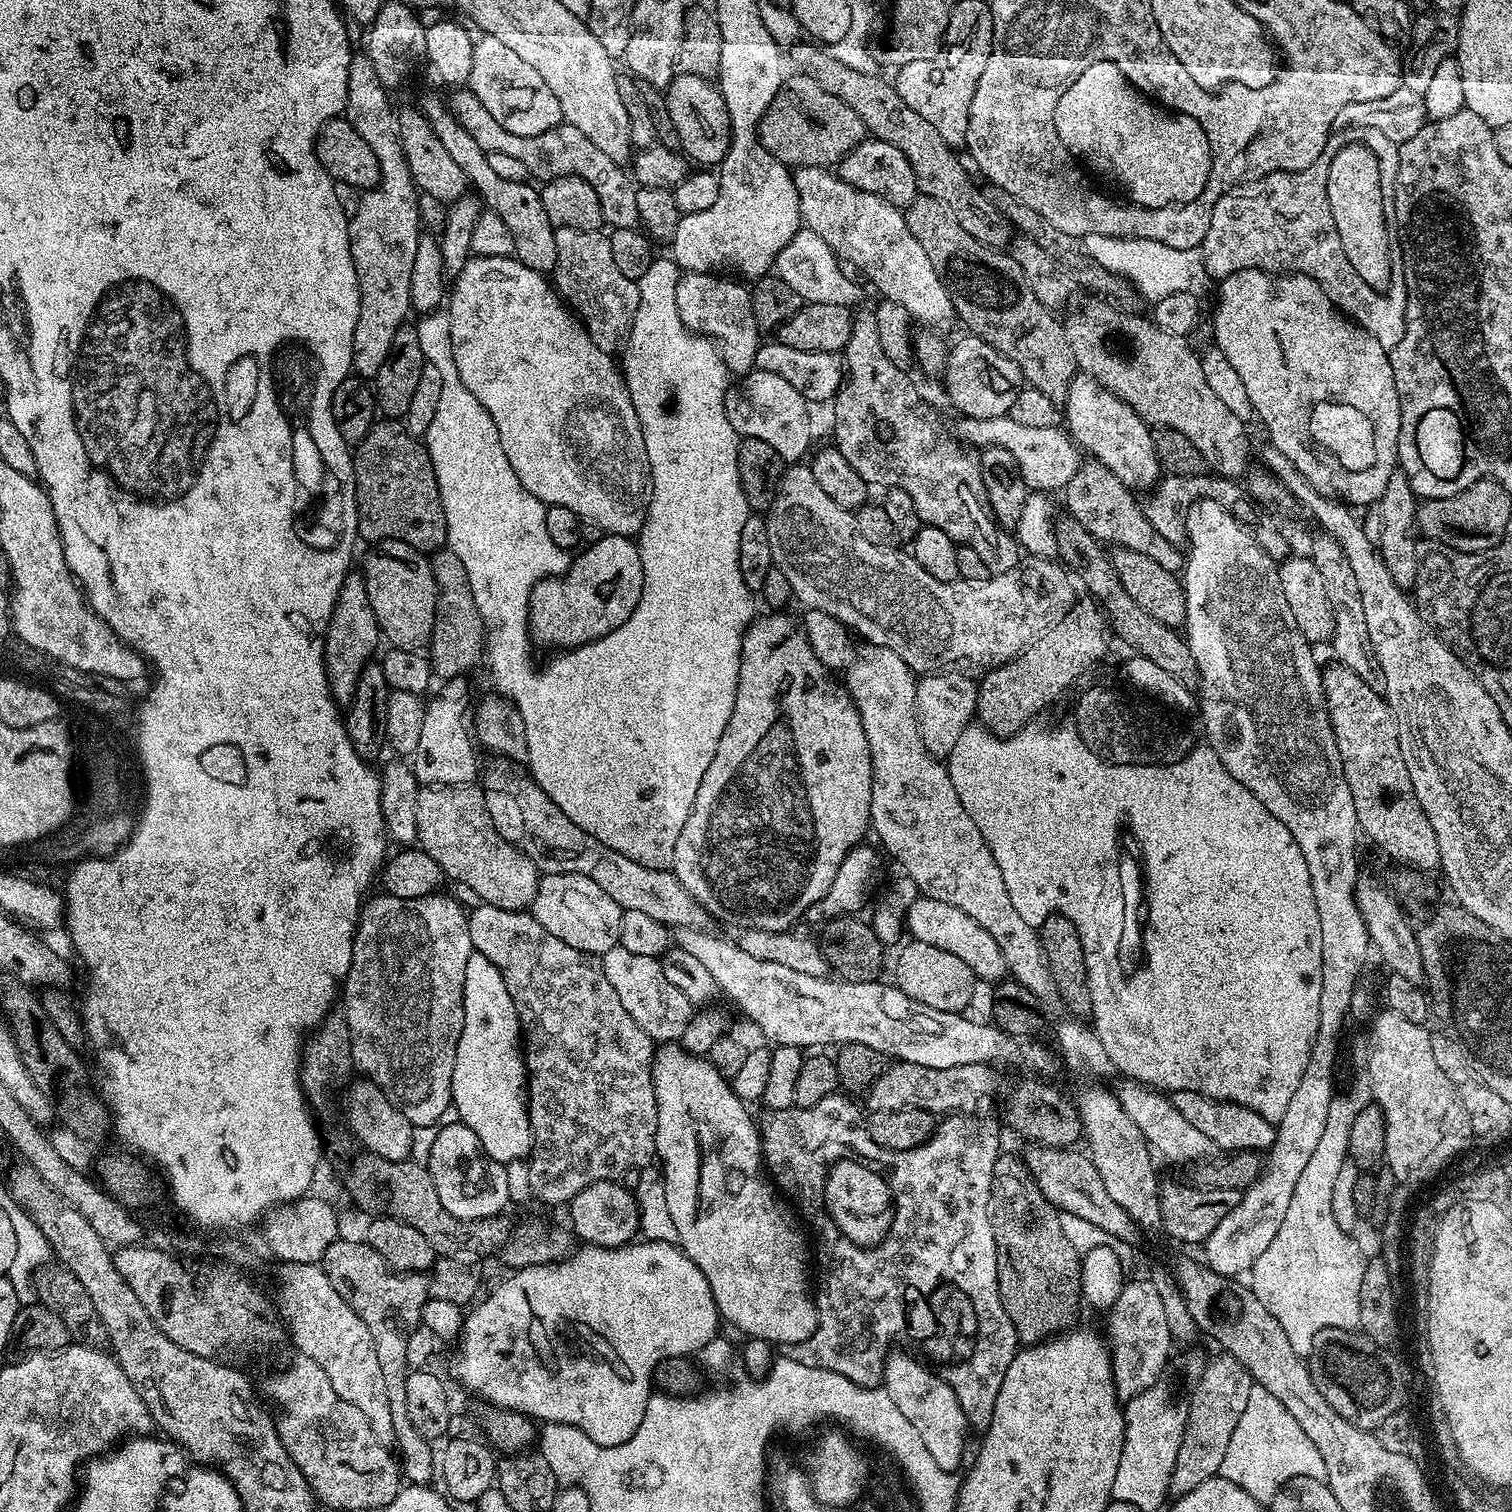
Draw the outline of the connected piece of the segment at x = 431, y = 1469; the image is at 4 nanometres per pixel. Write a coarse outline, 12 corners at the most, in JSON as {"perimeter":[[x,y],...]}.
{"perimeter":[[337,1238],[330,1286],[376,1340],[394,1448],[408,1484],[431,1485],[433,1445],[406,1410],[406,1345],[429,1299],[367,1242]]}

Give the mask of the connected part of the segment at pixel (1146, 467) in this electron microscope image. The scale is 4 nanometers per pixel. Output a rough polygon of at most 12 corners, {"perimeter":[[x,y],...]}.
{"perimeter":[[1093,376],[1068,384],[1062,420],[1133,490],[1161,479],[1153,429]]}

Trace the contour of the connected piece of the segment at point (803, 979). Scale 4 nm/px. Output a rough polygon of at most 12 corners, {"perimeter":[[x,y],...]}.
{"perimeter":[[671,929],[773,1045],[1052,1068],[1039,1039]]}

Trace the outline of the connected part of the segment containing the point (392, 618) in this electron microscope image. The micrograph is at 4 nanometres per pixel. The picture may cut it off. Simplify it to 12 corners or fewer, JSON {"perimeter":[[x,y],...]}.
{"perimeter":[[381,540],[362,571],[381,637],[432,643],[438,602],[429,557]]}

